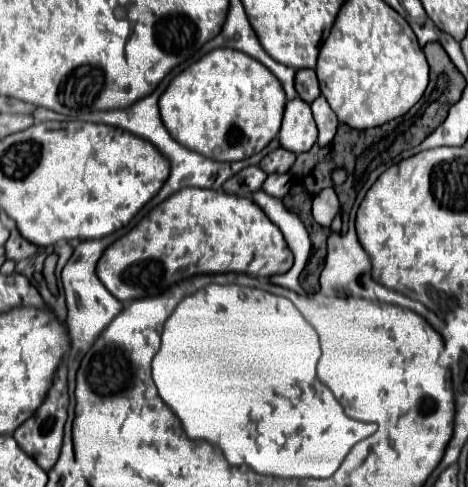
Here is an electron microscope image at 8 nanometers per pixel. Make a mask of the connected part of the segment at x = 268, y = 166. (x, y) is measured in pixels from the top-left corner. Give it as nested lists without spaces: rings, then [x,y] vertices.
[[[277,147],[275,151],[271,151],[269,155],[263,157],[263,161],[261,161],[259,167],[261,167],[265,173],[287,173],[289,167],[293,165],[295,157],[297,157],[297,155],[295,155],[293,151],[287,151],[287,149],[283,149],[283,147]]]

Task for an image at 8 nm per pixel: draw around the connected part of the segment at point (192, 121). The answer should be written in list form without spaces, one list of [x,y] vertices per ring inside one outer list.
[[[213,49],[171,79],[159,99],[159,111],[171,137],[187,149],[213,161],[241,161],[253,153],[259,153],[279,133],[285,103],[281,83],[257,59],[235,49]]]

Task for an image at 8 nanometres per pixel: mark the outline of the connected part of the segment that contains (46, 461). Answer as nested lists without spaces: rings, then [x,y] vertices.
[[[63,361],[59,365],[59,369],[55,371],[53,377],[53,385],[49,389],[49,395],[45,397],[45,401],[41,403],[41,409],[35,411],[35,415],[31,419],[27,419],[23,425],[19,425],[13,433],[15,441],[19,443],[19,447],[37,461],[37,465],[45,471],[49,471],[61,451],[61,441],[63,441],[63,427],[67,421],[67,405],[69,405],[69,395],[67,395],[67,363]]]

